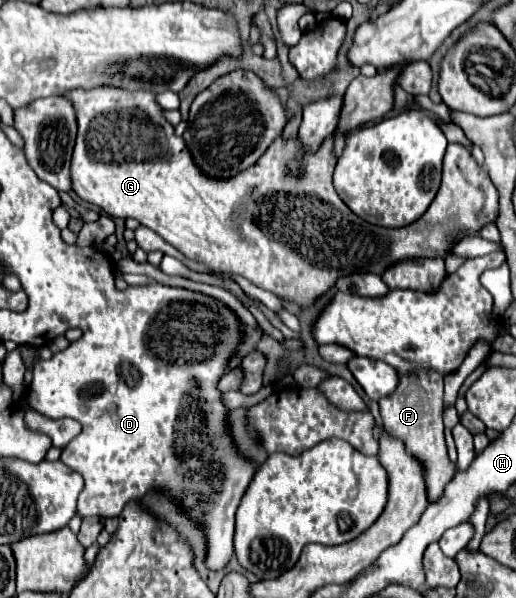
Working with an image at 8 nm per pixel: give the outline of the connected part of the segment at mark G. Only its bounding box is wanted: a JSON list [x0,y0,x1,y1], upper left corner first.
[64,86,498,306]

